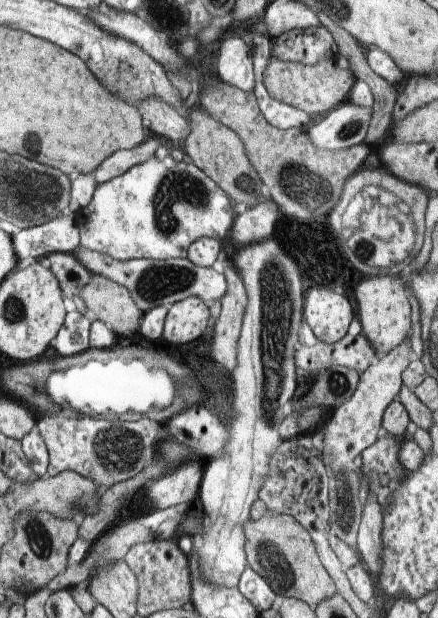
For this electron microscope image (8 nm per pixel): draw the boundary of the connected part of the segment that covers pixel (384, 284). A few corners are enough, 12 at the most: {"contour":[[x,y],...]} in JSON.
{"contour":[[362,276],[354,294],[376,359],[411,330],[406,288]]}

